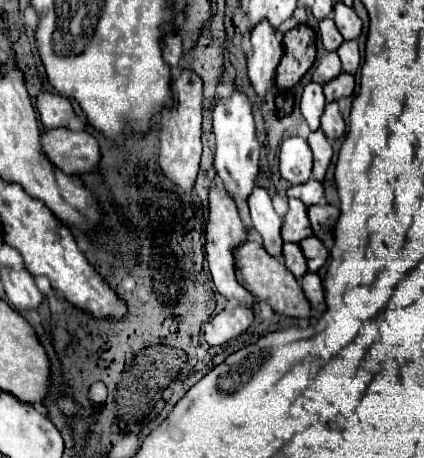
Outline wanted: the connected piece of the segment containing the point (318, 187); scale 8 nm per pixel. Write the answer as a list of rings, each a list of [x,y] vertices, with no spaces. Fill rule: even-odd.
[[[309,179],[307,183],[301,183],[301,185],[293,185],[287,195],[289,197],[295,197],[295,199],[301,199],[305,205],[317,205],[323,201],[323,183],[315,181],[315,179]]]

